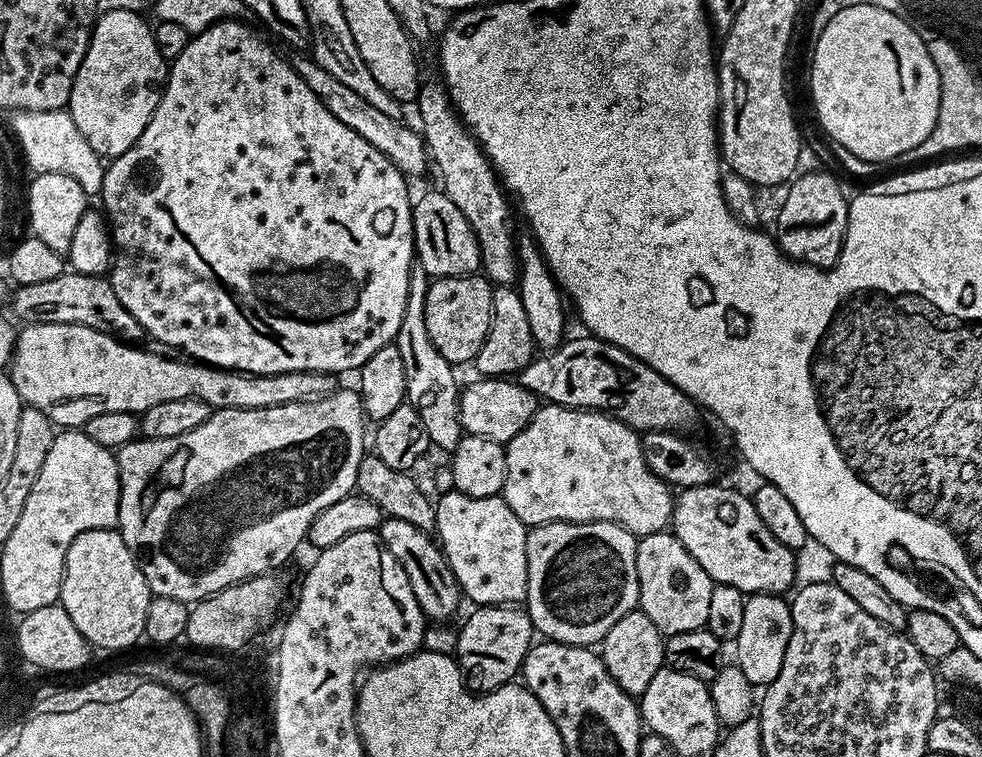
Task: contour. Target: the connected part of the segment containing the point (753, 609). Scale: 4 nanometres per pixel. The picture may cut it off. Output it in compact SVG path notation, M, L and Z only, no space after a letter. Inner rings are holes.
M752 594L747 597L742 630L734 641L734 660L753 686L767 686L774 682L774 678L778 678L791 633L792 610L787 599L776 594Z

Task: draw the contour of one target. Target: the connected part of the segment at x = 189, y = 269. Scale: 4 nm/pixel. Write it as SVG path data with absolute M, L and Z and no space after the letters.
M240 18L220 20L217 24L210 25L206 30L195 33L189 39L186 50L182 50L182 54L178 54L178 58L171 61L167 81L160 93L160 101L146 126L146 130L142 130L138 142L134 142L134 146L130 146L130 150L115 157L104 169L104 181L98 193L98 200L104 203L102 212L110 225L114 249L110 279L114 286L114 294L118 294L122 306L126 306L126 310L130 310L130 314L134 314L134 318L138 318L145 333L149 337L153 336L160 343L157 345L168 350L175 350L199 363L210 364L213 368L231 368L233 372L253 372L259 376L262 374L286 374L287 372L341 374L340 372L353 371L352 373L355 373L378 350L395 341L398 326L402 326L402 314L406 314L406 298L408 297L410 274L414 263L414 245L412 242L412 206L414 200L411 195L408 197L409 181L404 173L398 170L398 166L394 166L394 162L390 162L390 158L386 158L386 154L382 154L382 150L374 150L374 146L370 146L370 142L366 142L366 138L362 138L362 134L354 134L354 130L350 130L350 126L338 122L338 118L334 118L334 114L330 114L330 110L326 110L326 106L322 106L322 102L318 102L314 90L310 90L310 86L306 86L304 79L292 69L291 63L287 59L284 61L250 25L243 24L242 21L243 19Z

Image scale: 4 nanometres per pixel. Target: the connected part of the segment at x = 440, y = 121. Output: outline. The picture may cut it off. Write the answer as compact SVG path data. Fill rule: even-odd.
M435 74L436 76L428 76L419 81L418 89L416 91L416 98L414 101L414 107L420 111L420 124L419 127L422 129L422 135L424 137L424 147L426 149L427 155L430 157L431 163L436 164L436 168L440 171L440 184L439 187L443 190L445 194L450 198L450 202L454 202L454 206L458 206L458 210L462 210L463 216L466 218L466 222L470 222L470 230L474 230L474 238L478 242L478 250L480 251L480 266L483 275L487 277L493 285L496 286L512 286L517 283L518 277L520 275L520 257L518 255L518 240L517 237L512 237L512 224L508 221L508 204L510 208L510 200L506 195L493 167L488 162L487 156L485 156L483 150L477 144L476 139L472 137L471 132L468 131L464 126L464 121L460 119L455 108L452 107L452 97L448 94L448 85L445 84L443 75Z

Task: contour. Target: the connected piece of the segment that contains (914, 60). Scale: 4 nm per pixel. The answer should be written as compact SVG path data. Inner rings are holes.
M858 5L845 8L838 14L834 14L834 18L830 18L830 22L823 25L819 32L820 37L816 40L816 49L812 52L812 100L816 103L815 119L826 130L826 134L830 134L830 138L834 138L834 142L838 142L846 150L858 154L858 158L878 165L883 165L884 160L899 161L900 156L906 154L906 150L914 150L914 146L926 142L930 130L934 130L934 122L938 122L940 83L938 82L938 70L934 70L934 62L930 62L925 37L917 33L902 18L891 13L890 10L880 9L876 5Z

